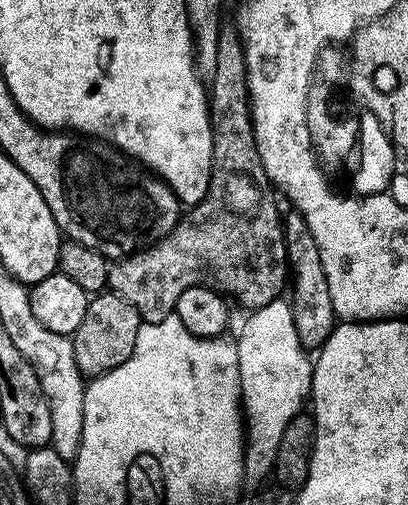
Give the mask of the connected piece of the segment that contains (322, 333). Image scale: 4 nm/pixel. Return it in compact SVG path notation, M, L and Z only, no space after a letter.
M288 211L283 214L284 242L290 266L290 304L293 311L294 326L304 350L318 351L330 339L338 324L334 303L330 303L330 283L326 283L326 271L322 268L322 255L318 255L318 243L306 227L306 219L301 213Z

